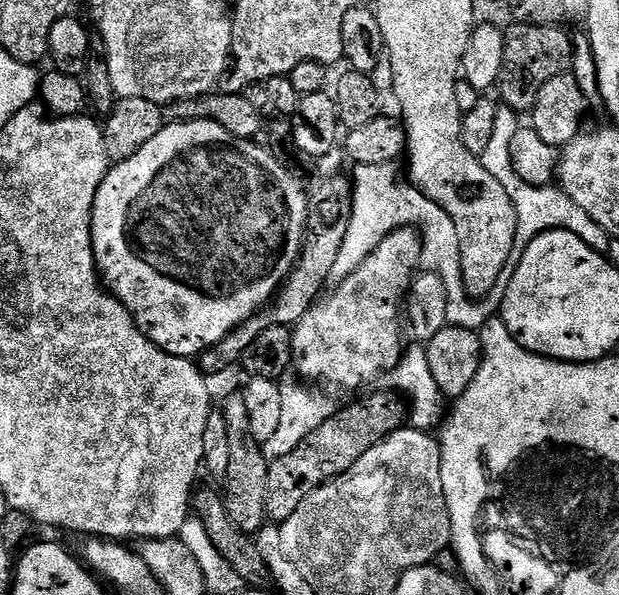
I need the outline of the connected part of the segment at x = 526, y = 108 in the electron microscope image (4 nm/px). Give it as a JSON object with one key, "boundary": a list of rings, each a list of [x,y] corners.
{"boundary":[[[513,23],[508,30],[504,30],[505,50],[503,51],[503,67],[495,86],[495,93],[501,96],[500,104],[507,109],[514,109],[518,115],[525,115],[530,112],[543,87],[543,83],[548,83],[555,79],[555,75],[570,72],[573,64],[573,42],[574,38],[567,30],[561,29],[560,24],[552,25],[526,25]]]}

